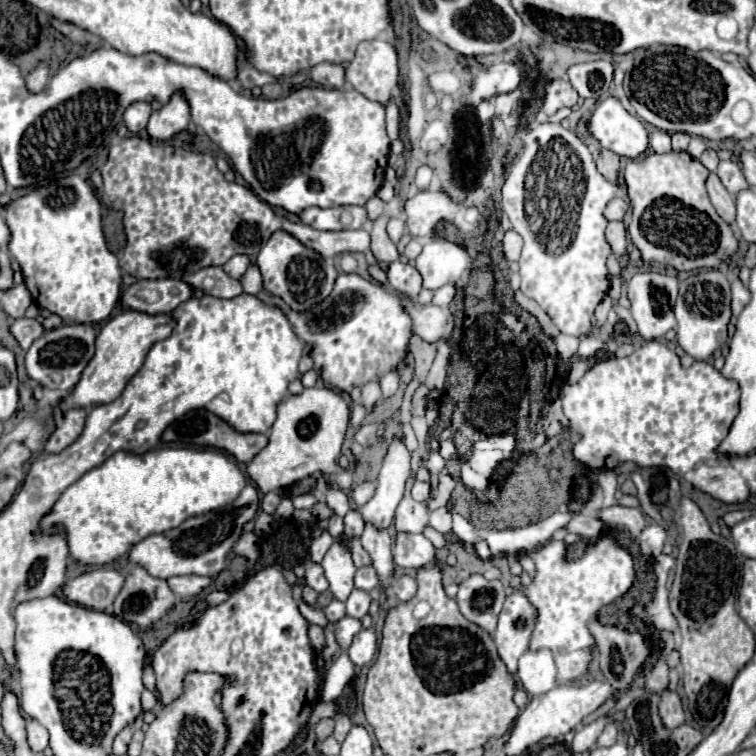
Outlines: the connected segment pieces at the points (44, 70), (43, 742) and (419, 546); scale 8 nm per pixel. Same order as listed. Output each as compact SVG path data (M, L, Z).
M38 63L38 65L26 75L26 85L28 85L28 89L30 89L32 93L40 93L40 91L46 87L48 79L50 79L50 67L48 67L46 63Z
M28 719L26 733L28 733L28 745L32 753L42 753L48 747L48 733L46 729L42 729L42 725L38 725L38 721Z
M398 533L394 545L394 563L398 567L422 569L436 561L436 549L424 535Z

